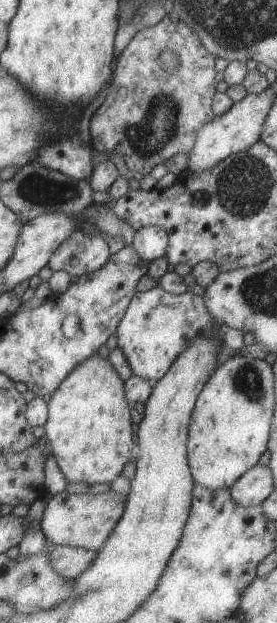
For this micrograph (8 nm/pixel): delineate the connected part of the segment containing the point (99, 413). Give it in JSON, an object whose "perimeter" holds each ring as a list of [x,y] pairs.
{"perimeter":[[[96,354],[79,362],[57,384],[47,402],[47,419],[43,424],[48,450],[51,450],[55,462],[65,480],[86,482],[86,484],[106,483],[121,474],[122,467],[130,460],[130,450],[134,440],[134,426],[129,415],[130,402],[123,393],[123,380],[107,358]]]}

